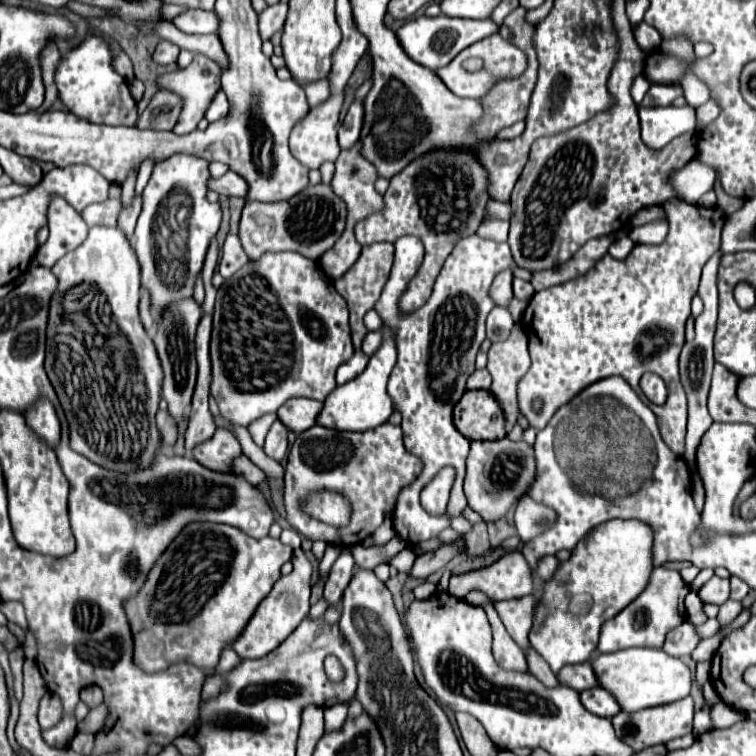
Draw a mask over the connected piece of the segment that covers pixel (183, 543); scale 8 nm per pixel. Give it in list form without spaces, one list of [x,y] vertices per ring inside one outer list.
[[[188,523],[158,557],[140,591],[124,605],[134,635],[134,665],[144,673],[156,673],[166,669],[170,663],[188,661],[204,671],[214,671],[222,651],[228,649],[244,631],[258,603],[280,579],[280,567],[290,561],[290,557],[292,547],[284,545],[280,539],[254,539],[236,527],[220,523]]]

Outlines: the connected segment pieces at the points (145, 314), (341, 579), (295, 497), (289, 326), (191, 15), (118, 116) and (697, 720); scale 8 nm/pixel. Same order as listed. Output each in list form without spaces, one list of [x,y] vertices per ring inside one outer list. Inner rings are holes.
[[[148,291],[142,293],[142,299],[140,299],[140,317],[142,317],[142,323],[146,329],[150,329],[154,325],[154,315],[152,315],[152,309],[150,309],[150,295]]]
[[[342,549],[324,584],[323,597],[330,605],[336,605],[342,599],[342,593],[352,579],[352,567],[354,567],[352,555],[346,549]]]
[[[384,423],[364,433],[340,433],[314,425],[296,437],[288,455],[284,475],[284,503],[288,513],[286,519],[298,533],[308,537],[310,541],[320,539],[340,547],[358,545],[382,525],[384,515],[386,511],[390,511],[400,489],[410,485],[420,475],[422,465],[422,459],[404,449],[402,431],[396,425]],[[322,489],[342,493],[350,501],[352,513],[346,527],[326,525],[302,511],[302,501],[308,497],[308,493]]]
[[[264,253],[258,261],[250,261],[246,267],[242,267],[238,273],[234,273],[230,279],[222,283],[216,295],[216,309],[214,309],[214,329],[212,329],[212,341],[210,341],[210,357],[212,357],[212,385],[210,393],[220,405],[220,413],[224,415],[226,421],[240,423],[248,427],[254,419],[266,415],[266,413],[276,413],[280,405],[284,405],[292,397],[308,397],[316,401],[324,401],[330,391],[336,387],[334,373],[336,369],[348,361],[354,355],[352,339],[350,339],[350,325],[348,325],[348,307],[344,297],[334,289],[334,283],[324,275],[324,271],[318,267],[316,261],[302,257],[300,253]]]
[[[184,11],[172,19],[172,23],[184,33],[214,33],[218,31],[218,17],[214,11]]]
[[[88,35],[76,49],[66,53],[56,71],[56,85],[60,91],[60,101],[74,115],[92,123],[124,125],[124,127],[136,125],[138,119],[136,101],[130,95],[126,81],[112,69],[112,55],[102,39]]]
[[[700,709],[696,715],[694,715],[694,735],[702,735],[706,731],[710,731],[712,725],[710,725],[710,711],[708,709]]]

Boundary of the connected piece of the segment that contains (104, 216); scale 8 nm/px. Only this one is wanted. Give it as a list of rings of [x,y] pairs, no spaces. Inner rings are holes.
[[[106,199],[104,203],[98,205],[90,205],[84,209],[82,219],[88,223],[88,227],[114,227],[118,225],[118,215],[120,215],[122,203],[118,199]]]

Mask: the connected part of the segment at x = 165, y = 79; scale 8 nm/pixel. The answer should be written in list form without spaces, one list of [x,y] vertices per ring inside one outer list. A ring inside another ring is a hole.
[[[194,55],[192,63],[186,67],[186,69],[176,69],[172,73],[160,73],[156,77],[156,83],[158,83],[158,89],[168,89],[172,93],[176,93],[180,99],[182,99],[182,113],[180,113],[180,121],[176,123],[174,127],[174,133],[176,135],[186,135],[190,131],[196,129],[196,125],[200,123],[200,119],[204,117],[210,101],[214,99],[214,95],[218,93],[220,89],[220,75],[222,75],[222,69],[208,57],[202,57],[202,55]]]

